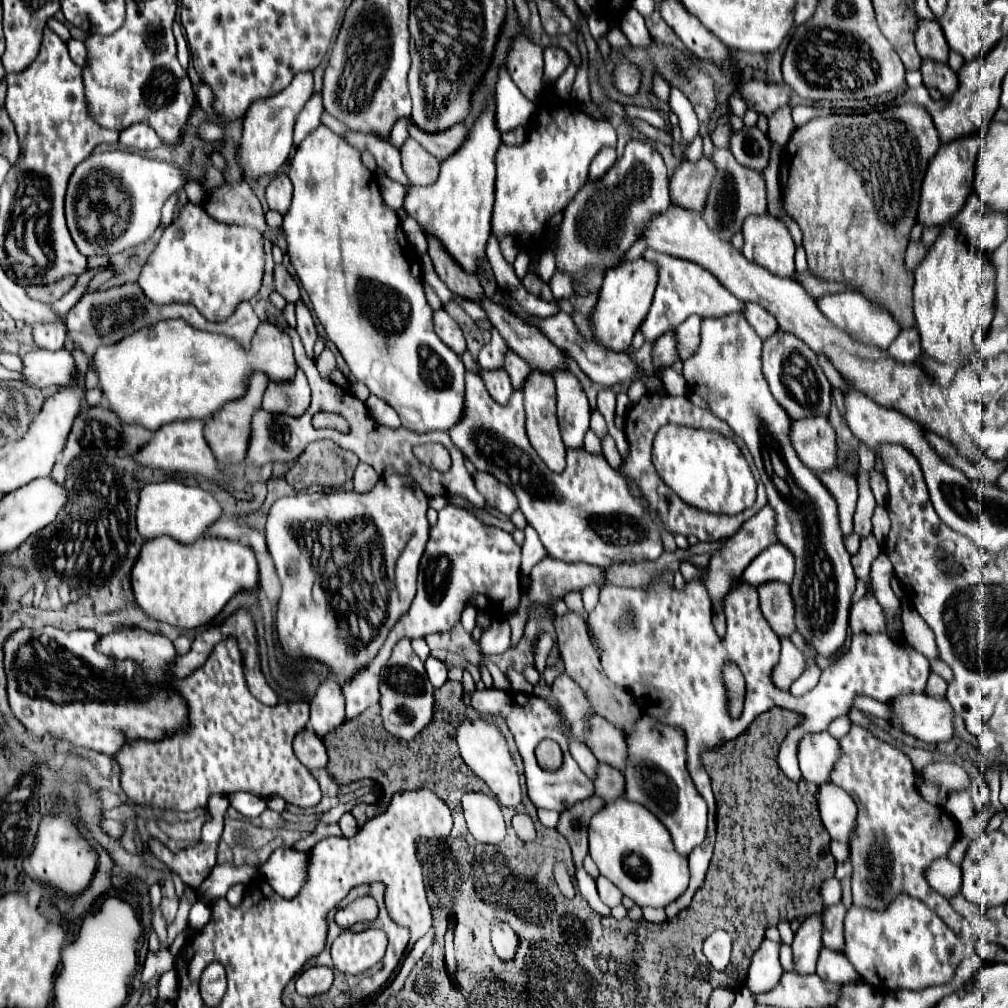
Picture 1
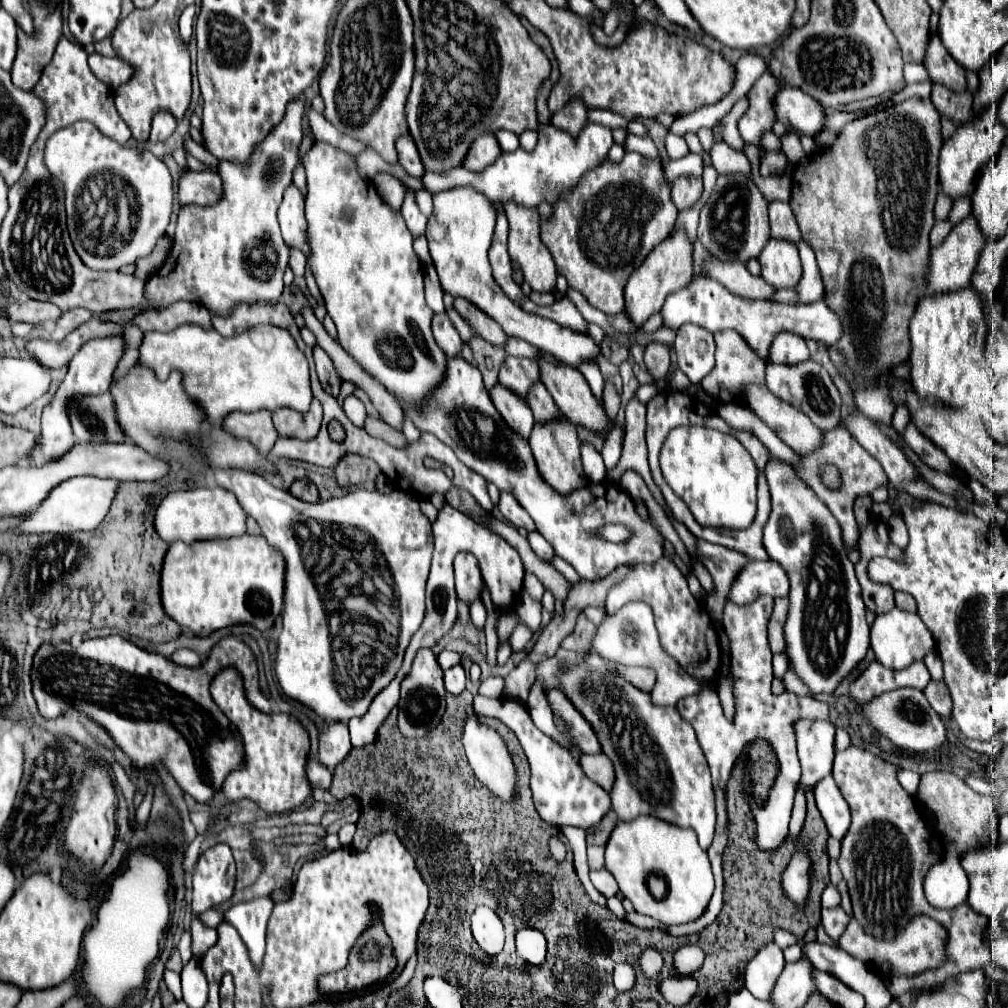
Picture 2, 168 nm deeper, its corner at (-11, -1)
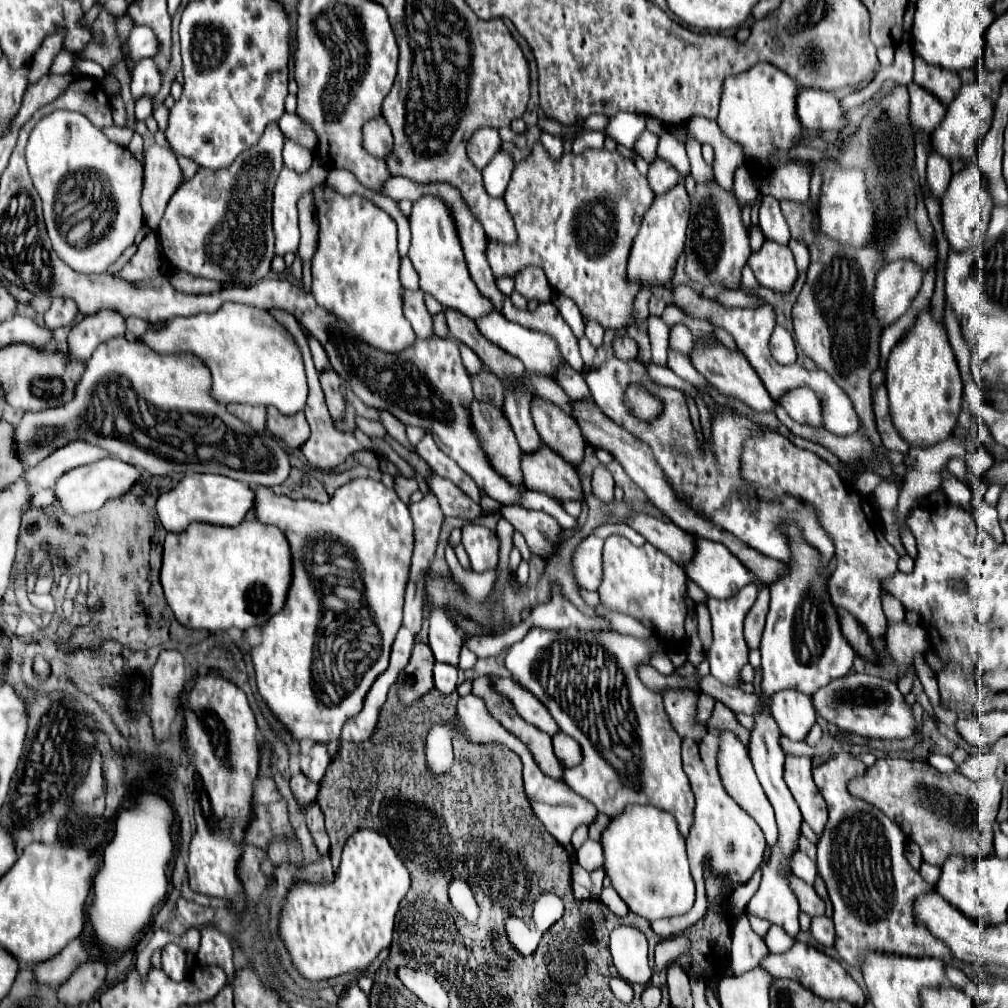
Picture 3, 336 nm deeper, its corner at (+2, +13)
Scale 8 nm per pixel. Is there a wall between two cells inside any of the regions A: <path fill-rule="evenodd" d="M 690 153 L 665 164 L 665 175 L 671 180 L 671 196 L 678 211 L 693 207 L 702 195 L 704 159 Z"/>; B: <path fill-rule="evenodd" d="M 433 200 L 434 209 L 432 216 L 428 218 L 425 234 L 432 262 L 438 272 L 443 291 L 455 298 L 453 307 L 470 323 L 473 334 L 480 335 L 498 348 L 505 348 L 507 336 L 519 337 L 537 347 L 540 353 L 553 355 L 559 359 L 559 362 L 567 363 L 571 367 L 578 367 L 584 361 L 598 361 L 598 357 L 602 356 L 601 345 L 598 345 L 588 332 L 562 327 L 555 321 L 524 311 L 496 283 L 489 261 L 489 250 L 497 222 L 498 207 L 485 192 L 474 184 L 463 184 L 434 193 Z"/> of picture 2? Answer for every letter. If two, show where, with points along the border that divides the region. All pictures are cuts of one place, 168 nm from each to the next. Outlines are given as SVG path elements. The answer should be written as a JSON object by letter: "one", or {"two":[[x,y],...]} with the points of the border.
{"A":{"two":[[700,177],[681,174],[671,180]]},"B":{"two":[[455,298],[468,298],[489,314],[501,327],[506,336]]}}

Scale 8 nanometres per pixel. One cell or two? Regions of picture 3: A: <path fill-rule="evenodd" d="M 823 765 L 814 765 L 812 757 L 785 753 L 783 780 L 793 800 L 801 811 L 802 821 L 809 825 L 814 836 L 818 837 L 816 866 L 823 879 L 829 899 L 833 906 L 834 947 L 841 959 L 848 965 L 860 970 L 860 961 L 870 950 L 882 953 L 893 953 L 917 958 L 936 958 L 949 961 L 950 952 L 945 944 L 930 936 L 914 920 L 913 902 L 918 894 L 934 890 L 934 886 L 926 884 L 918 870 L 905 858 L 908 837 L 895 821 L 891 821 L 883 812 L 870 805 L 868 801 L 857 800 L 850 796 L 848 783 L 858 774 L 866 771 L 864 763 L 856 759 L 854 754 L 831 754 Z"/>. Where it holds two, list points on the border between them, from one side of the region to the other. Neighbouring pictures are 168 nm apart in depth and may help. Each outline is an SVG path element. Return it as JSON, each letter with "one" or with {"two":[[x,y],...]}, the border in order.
{"A":{"two":[[813,764],[812,779],[825,801],[827,810],[826,823],[819,838]]}}

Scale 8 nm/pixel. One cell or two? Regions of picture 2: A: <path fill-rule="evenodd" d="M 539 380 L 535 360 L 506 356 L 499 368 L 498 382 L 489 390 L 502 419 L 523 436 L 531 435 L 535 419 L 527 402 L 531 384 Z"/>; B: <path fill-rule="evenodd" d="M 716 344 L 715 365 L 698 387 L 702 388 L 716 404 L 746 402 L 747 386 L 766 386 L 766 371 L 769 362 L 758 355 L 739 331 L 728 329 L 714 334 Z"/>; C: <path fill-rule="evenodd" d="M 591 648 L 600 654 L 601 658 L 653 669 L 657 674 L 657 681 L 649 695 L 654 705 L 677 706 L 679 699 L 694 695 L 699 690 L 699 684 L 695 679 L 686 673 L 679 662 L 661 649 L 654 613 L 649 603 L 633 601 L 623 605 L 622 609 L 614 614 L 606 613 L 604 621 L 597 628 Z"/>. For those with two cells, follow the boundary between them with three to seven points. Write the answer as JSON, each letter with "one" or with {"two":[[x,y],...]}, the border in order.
{"A":{"two":[[498,382],[512,389],[526,398]]},"B":"one","C":"one"}

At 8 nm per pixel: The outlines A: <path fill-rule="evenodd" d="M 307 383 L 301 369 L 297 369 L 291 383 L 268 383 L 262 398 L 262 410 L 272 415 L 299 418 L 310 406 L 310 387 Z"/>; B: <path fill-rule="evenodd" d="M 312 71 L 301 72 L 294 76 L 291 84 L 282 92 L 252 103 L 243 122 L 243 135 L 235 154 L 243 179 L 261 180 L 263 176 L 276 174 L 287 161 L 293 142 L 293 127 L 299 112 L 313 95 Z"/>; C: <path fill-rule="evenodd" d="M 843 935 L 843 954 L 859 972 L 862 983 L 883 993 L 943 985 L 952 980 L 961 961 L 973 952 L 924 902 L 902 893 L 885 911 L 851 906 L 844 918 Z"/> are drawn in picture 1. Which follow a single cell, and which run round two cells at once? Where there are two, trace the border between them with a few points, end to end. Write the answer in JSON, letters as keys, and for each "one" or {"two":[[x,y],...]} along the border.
{"A":"one","B":"one","C":"one"}

